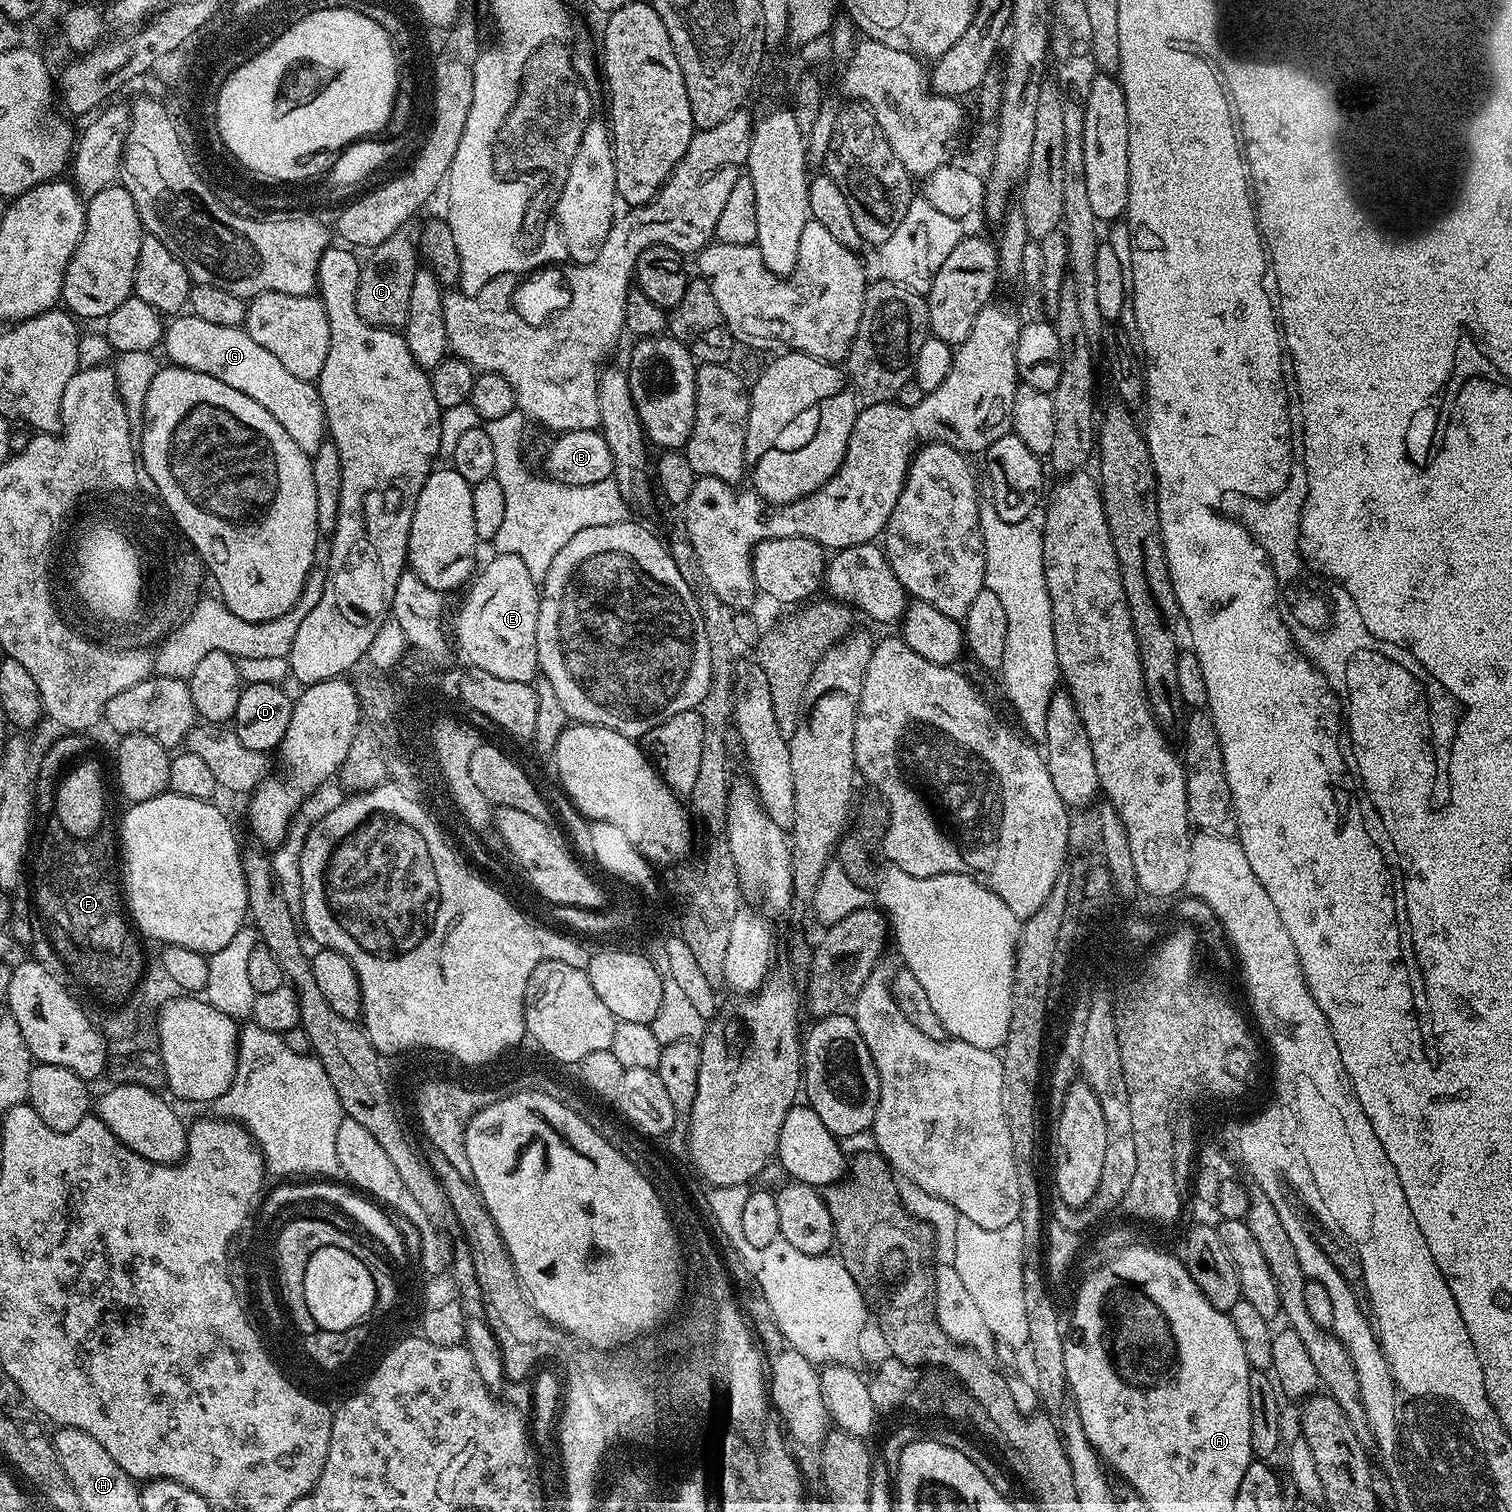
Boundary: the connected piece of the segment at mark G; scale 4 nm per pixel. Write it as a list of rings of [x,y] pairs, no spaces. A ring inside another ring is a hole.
[[[180,314],[167,321],[162,349],[177,368],[189,368],[210,374],[234,390],[242,390],[249,398],[254,398],[286,429],[286,434],[302,446],[302,450],[314,454],[326,442],[326,425],[323,403],[315,383],[294,378],[270,350],[258,346],[254,338],[243,327],[214,326],[211,322],[191,314]]]

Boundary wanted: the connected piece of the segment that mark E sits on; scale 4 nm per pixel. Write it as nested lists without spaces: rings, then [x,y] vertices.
[[[501,552],[493,557],[484,569],[481,567],[475,573],[470,587],[463,593],[464,601],[456,616],[454,644],[460,647],[471,667],[486,670],[494,678],[532,684],[540,672],[536,637],[540,588],[537,580],[530,578],[530,570],[526,570],[518,554]]]

